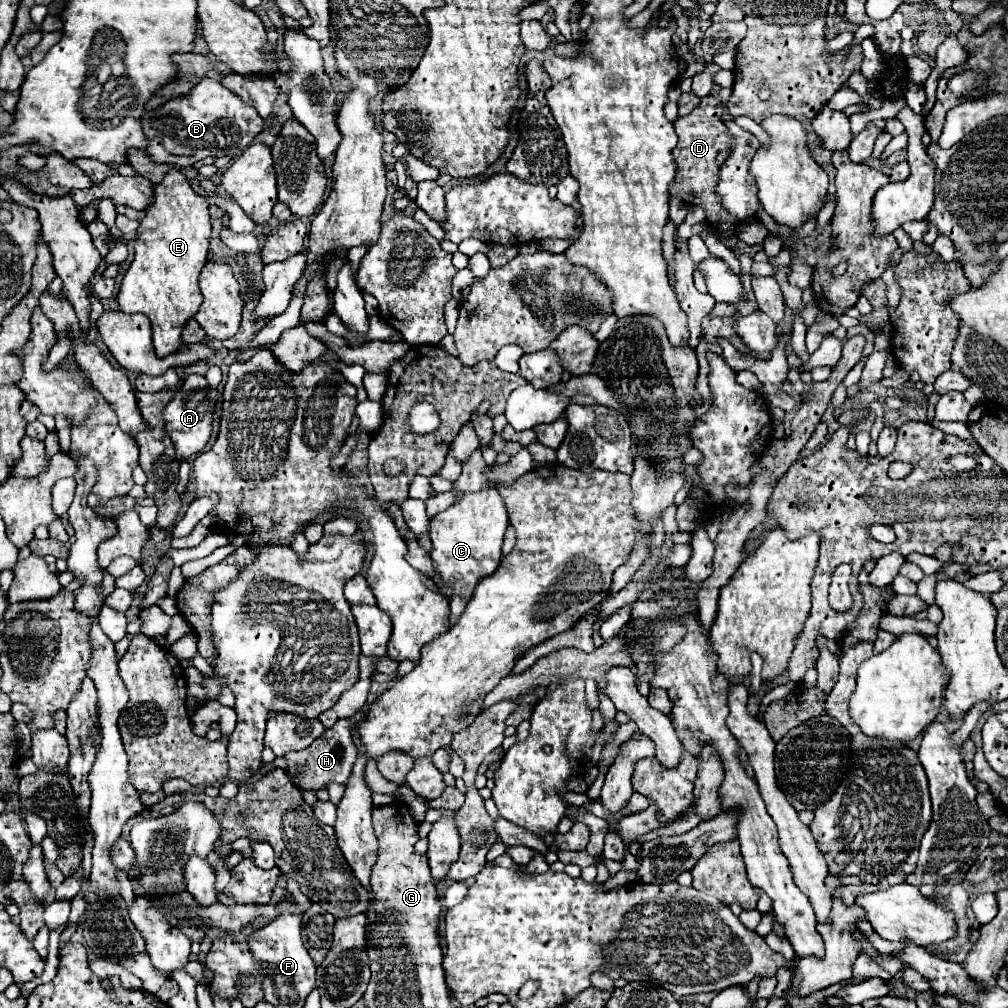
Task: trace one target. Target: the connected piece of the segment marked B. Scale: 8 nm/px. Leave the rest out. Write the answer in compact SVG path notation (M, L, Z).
M204 78L186 98L170 100L158 110L146 112L142 128L150 142L146 152L152 160L184 168L204 158L234 158L242 154L242 150L264 130L264 120L252 106L246 106L234 92L224 88L222 82Z

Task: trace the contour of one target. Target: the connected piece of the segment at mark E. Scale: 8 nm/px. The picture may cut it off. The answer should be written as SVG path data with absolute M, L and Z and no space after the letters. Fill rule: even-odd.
M174 168L154 188L154 204L146 208L146 218L136 230L136 258L130 264L118 292L120 310L126 314L146 314L152 322L152 340L158 358L166 358L182 348L182 330L202 304L198 276L206 264L210 244L208 200L198 196L186 176Z

